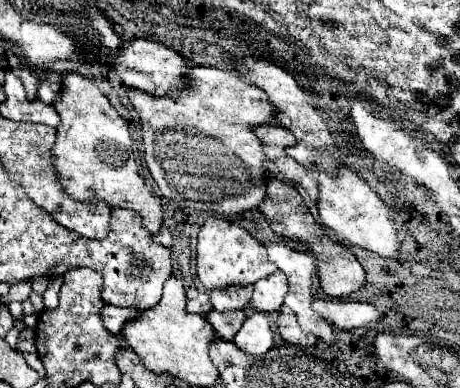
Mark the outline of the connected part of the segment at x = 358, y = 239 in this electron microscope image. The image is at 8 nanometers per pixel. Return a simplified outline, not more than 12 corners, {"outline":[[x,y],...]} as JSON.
{"outline":[[352,169],[316,173],[318,213],[342,243],[400,255],[390,207]]}

